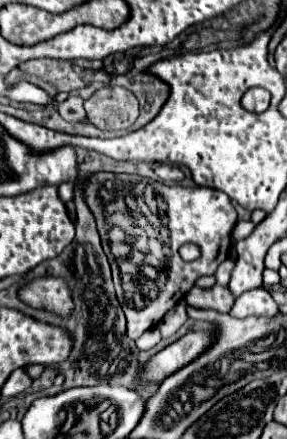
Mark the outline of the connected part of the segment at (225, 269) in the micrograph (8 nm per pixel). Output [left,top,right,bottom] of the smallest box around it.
[215,259,235,285]

